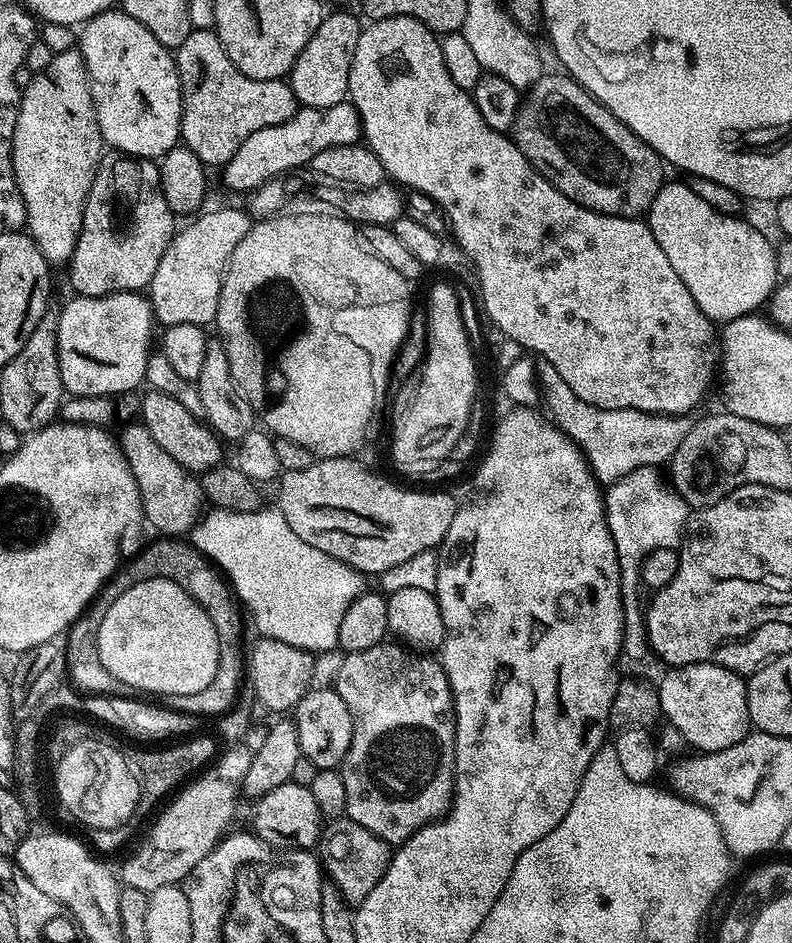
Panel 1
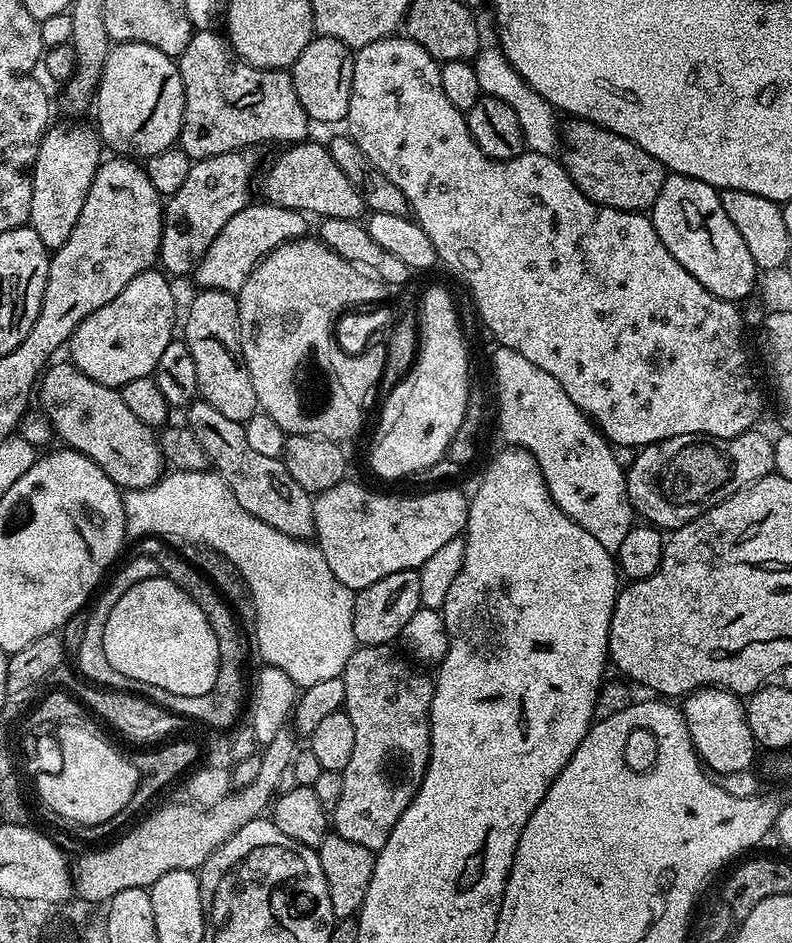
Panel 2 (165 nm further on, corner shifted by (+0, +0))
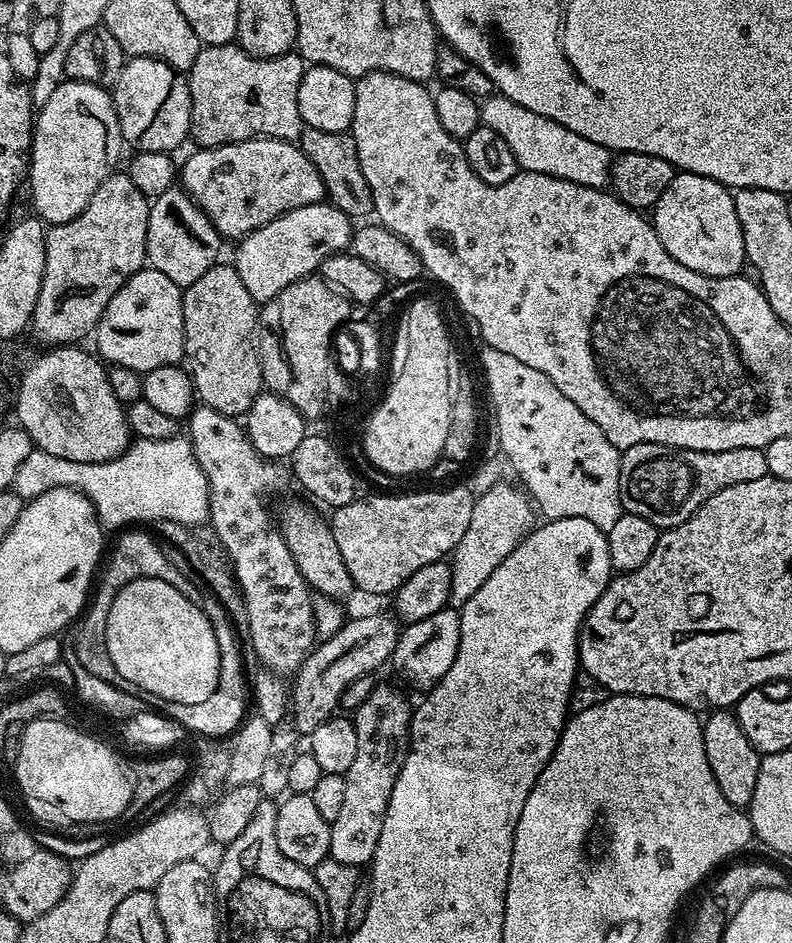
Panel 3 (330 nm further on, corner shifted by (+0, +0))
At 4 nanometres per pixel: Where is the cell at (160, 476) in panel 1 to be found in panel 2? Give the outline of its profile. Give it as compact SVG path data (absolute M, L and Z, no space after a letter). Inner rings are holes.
M70 362L55 364L43 373L38 384L38 404L40 400L39 407L50 418L53 433L59 439L61 436L67 447L93 460L121 490L157 484L166 472L157 433L138 422L117 389L86 378Z

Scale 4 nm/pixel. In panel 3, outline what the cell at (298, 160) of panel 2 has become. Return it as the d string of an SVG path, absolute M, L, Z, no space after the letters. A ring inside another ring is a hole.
M257 138L217 148L197 147L178 168L178 180L203 208L221 237L239 242L254 230L298 206L319 204L326 193L322 174L295 143Z

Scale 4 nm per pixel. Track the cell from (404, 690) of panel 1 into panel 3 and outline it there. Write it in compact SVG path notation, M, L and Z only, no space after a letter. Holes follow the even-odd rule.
M384 682L377 683L370 698L354 709L354 723L358 734L358 751L350 770L344 773L346 795L342 798L342 811L331 820L331 859L357 866L371 865L374 850L378 850L378 834L386 818L386 806L394 790L396 775L400 772L402 745L408 739L413 709L408 708L404 696Z

